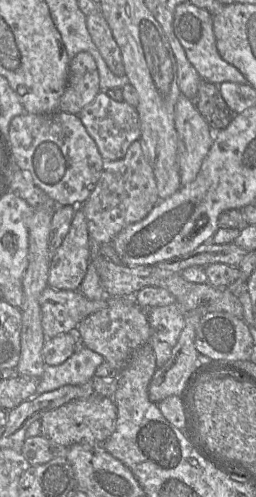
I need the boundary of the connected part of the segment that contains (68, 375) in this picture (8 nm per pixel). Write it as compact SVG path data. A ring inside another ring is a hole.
M80 346L66 361L59 365L44 365L36 394L42 394L65 385L88 386L96 368L104 357L85 346Z

